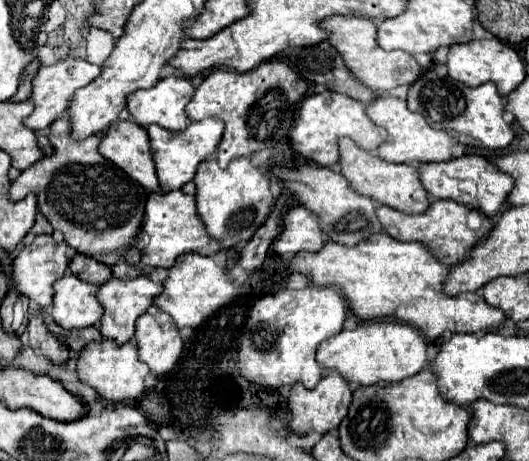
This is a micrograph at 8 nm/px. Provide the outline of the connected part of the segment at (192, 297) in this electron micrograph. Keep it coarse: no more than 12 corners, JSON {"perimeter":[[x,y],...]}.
{"perimeter":[[182,254],[154,306],[198,328],[242,292],[212,258]]}

